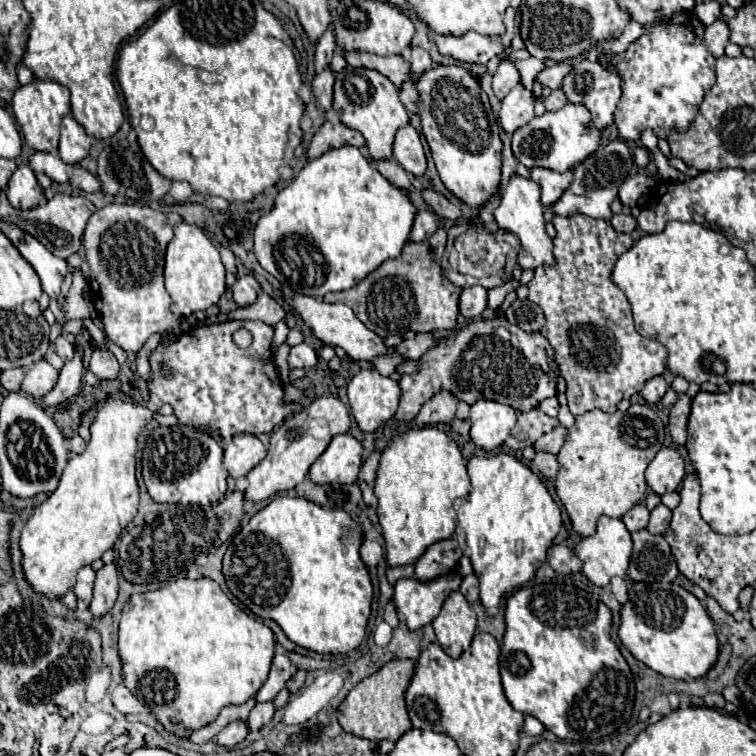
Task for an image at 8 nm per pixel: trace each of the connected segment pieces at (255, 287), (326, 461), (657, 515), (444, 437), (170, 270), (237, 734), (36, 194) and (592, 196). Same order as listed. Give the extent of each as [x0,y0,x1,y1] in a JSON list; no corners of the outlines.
[[232,275,260,307],[310,433,362,483],[648,503,672,533],[374,425,470,565],[164,221,226,317],[216,721,248,747],[6,165,42,209],[552,141,634,221]]

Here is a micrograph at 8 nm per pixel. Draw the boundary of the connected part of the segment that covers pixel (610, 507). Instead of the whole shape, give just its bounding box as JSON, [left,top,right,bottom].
[554,405,666,535]

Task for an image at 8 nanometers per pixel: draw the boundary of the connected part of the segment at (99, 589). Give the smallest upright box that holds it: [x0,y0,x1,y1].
[90,563,118,617]

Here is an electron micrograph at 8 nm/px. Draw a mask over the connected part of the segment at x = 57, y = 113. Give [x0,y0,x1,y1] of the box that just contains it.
[12,79,70,153]

